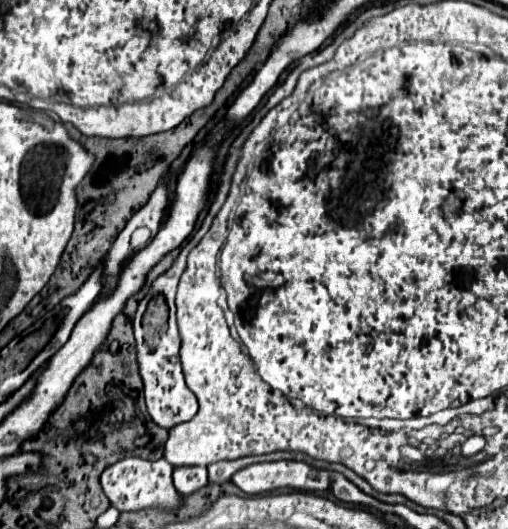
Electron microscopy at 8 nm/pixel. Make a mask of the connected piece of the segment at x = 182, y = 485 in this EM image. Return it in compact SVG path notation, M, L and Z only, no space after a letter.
M190 466L174 470L174 486L182 494L194 494L208 484L208 471L206 467Z

